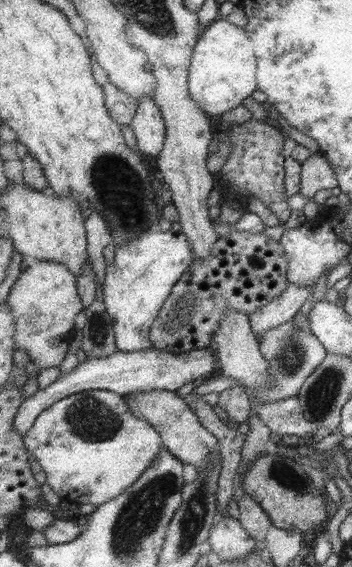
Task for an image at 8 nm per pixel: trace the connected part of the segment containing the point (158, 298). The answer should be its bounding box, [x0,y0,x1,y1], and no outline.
[102,222,193,352]

